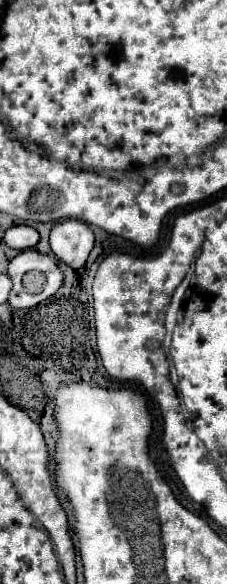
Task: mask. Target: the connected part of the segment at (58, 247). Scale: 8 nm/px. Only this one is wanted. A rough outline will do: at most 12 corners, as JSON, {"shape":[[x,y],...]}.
{"shape":[[77,219],[59,221],[51,251],[81,269],[93,249],[91,229]]}

